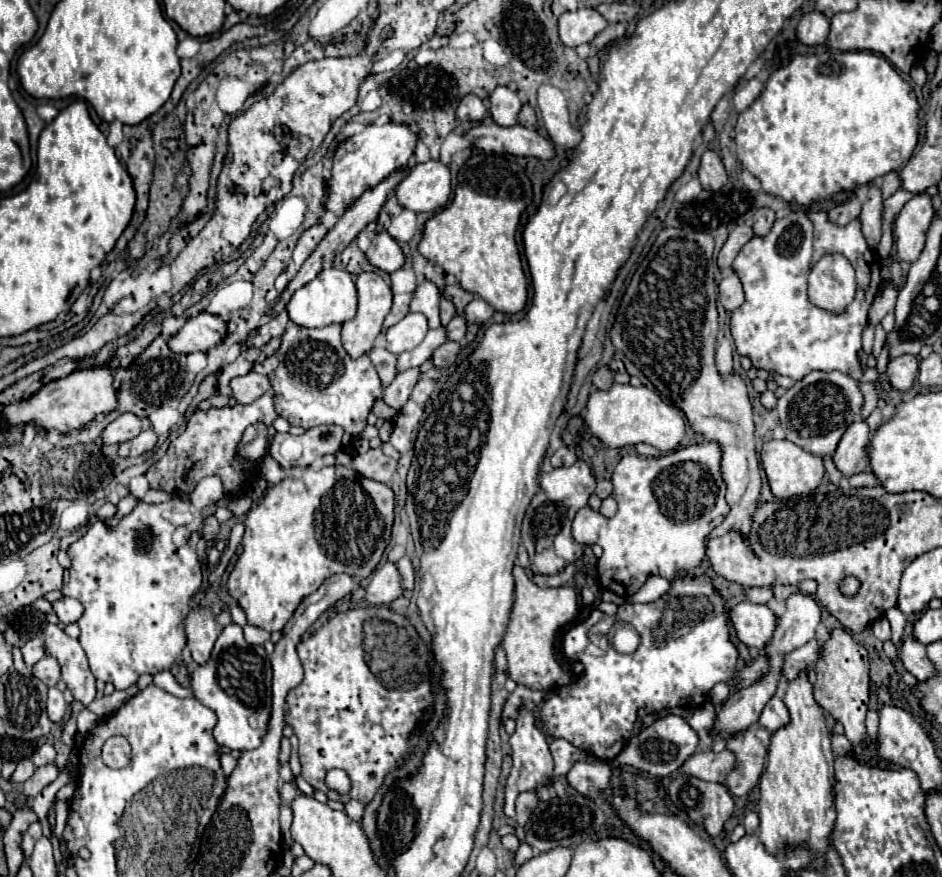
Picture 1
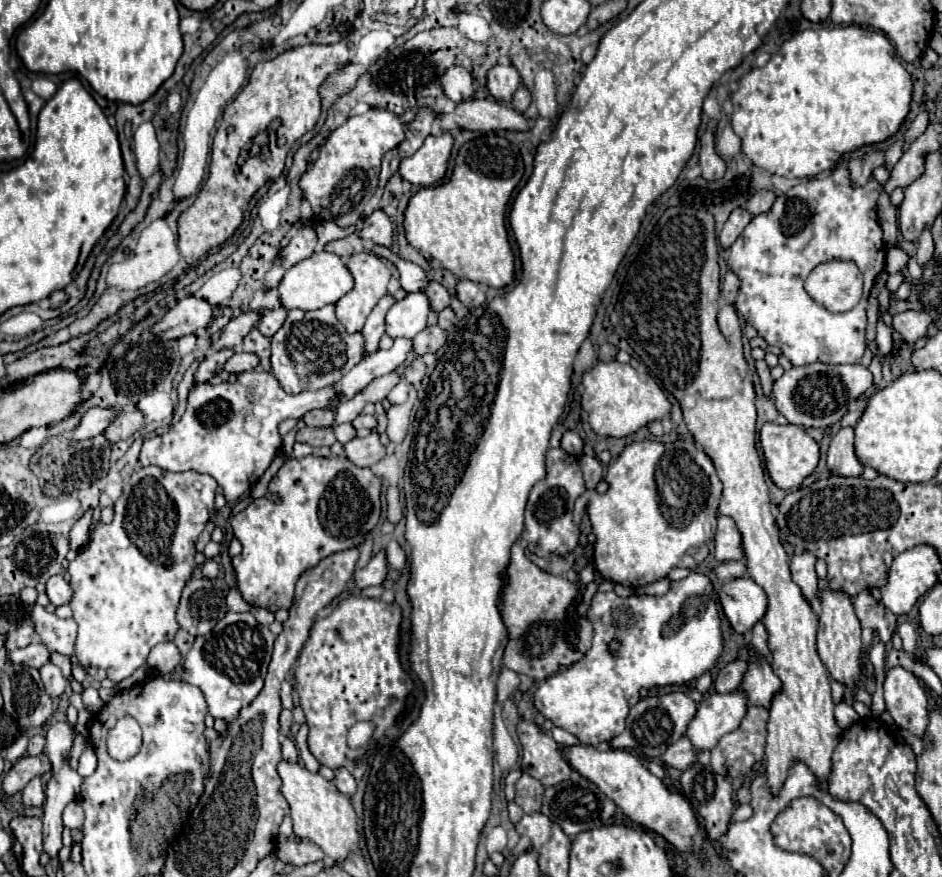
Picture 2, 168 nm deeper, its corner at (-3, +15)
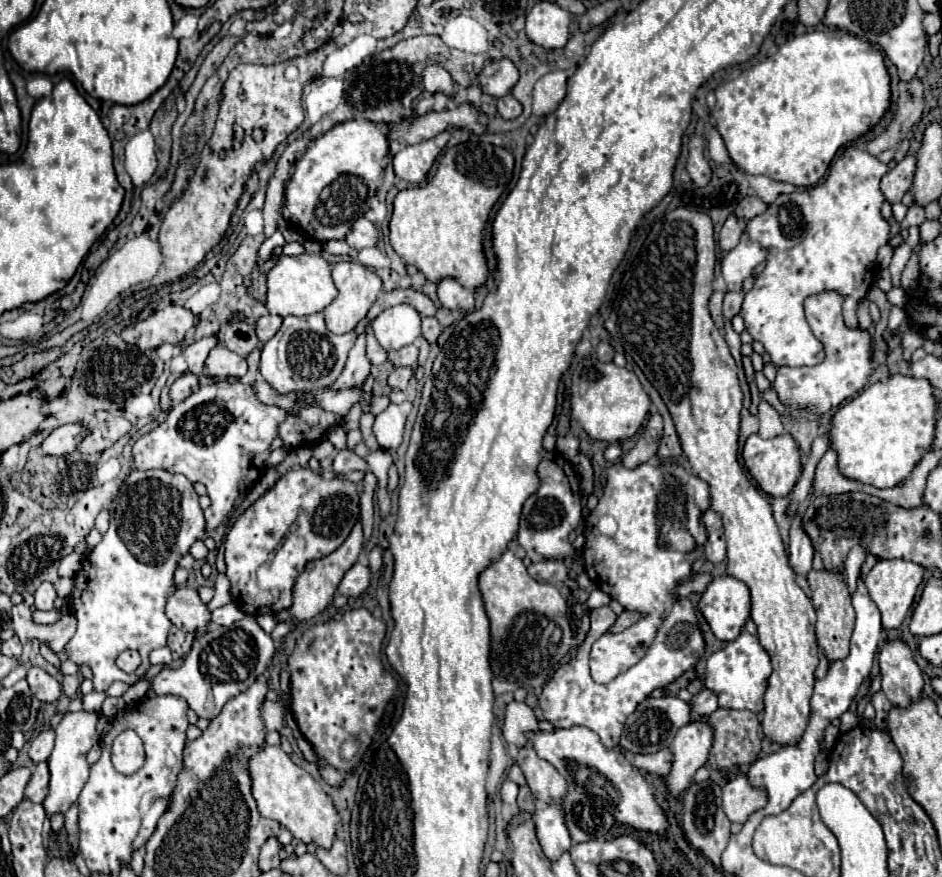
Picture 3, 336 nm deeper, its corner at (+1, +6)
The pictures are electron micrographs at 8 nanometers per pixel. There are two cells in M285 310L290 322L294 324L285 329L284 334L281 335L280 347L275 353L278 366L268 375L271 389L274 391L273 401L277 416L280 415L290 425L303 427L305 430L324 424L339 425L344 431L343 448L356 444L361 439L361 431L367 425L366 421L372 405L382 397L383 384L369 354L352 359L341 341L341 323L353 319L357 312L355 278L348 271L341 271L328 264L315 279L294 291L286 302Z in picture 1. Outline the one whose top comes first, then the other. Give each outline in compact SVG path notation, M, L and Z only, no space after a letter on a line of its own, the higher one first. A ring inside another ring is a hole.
M328 264L315 279L294 291L286 302L285 310L291 323L308 328L326 327L326 325L341 324L353 319L357 312L355 278L348 271L341 271L332 264Z
M334 323L320 328L308 328L293 324L281 335L280 347L276 351L278 366L269 374L271 389L274 391L273 401L277 416L280 415L290 425L303 427L305 430L324 424L339 425L343 428L343 448L356 444L360 433L367 425L367 417L372 405L381 399L383 384L380 380L369 354L352 359L341 341L342 325Z

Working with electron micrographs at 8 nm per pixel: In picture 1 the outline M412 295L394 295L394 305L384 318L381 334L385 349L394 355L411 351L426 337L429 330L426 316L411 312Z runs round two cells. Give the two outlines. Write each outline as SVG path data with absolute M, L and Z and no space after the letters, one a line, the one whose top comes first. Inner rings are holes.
M404 293L404 295L394 295L394 305L390 309L386 318L384 318L381 334L384 336L385 332L395 325L398 321L402 320L407 313L411 312L410 301L412 300L412 295L410 293Z
M409 312L402 320L391 325L385 332L383 340L385 349L394 355L411 351L419 345L428 332L428 322L422 313Z

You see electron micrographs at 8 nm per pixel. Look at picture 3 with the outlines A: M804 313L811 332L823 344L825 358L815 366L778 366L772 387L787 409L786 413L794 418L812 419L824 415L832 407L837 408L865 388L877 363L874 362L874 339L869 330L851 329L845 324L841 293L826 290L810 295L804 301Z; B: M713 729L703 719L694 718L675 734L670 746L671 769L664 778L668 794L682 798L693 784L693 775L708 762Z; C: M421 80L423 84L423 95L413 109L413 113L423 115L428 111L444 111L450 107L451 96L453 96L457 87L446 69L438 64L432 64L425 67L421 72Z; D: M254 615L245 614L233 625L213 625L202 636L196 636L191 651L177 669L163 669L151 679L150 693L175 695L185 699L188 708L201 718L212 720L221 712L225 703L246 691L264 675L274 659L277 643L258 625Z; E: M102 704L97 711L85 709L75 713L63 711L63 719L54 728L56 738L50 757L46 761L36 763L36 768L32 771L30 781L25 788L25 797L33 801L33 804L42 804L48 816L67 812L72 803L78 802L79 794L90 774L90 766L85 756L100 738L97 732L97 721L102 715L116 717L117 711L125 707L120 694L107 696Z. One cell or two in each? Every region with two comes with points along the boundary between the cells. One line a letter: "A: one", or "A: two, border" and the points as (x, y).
A: one
B: one
C: two, border (423, 94), (440, 91), (450, 97)
D: one
E: two, border (46, 761), (49, 779), (48, 790), (43, 803)

